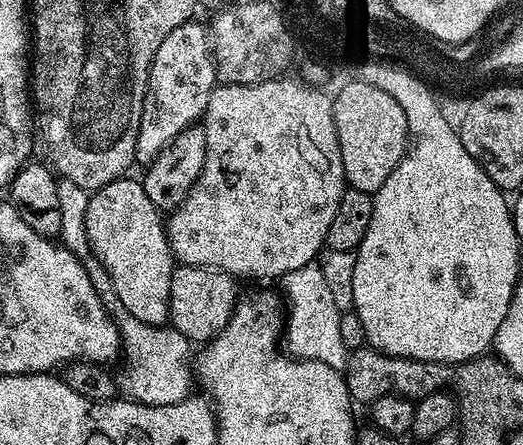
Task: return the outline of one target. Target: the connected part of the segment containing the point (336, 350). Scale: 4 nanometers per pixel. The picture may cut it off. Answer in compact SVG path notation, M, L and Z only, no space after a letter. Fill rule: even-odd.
M311 264L296 268L296 272L288 272L282 277L280 286L284 295L285 349L299 360L328 364L332 368L345 371L348 349L340 338L341 313L332 300L320 266Z

